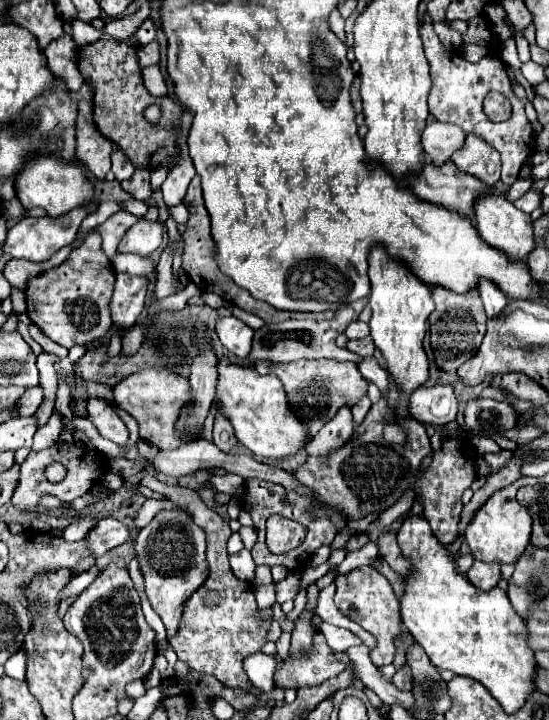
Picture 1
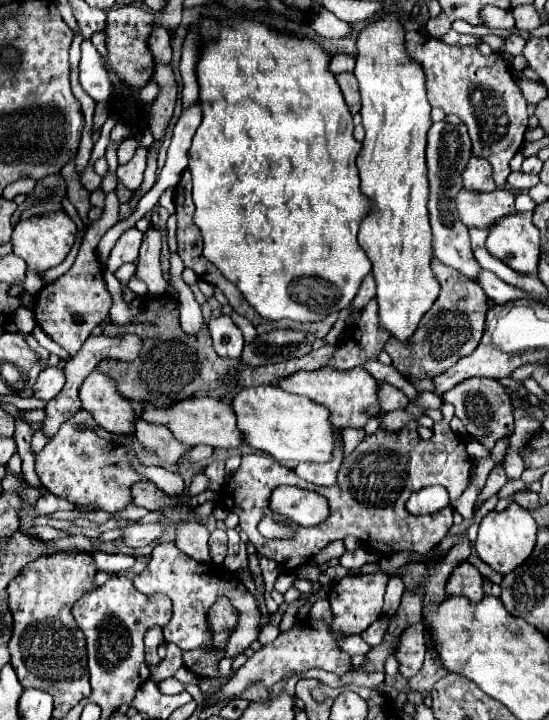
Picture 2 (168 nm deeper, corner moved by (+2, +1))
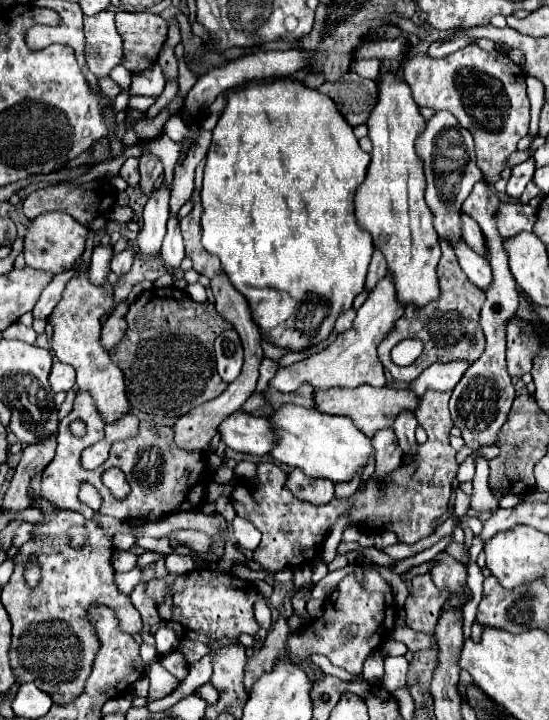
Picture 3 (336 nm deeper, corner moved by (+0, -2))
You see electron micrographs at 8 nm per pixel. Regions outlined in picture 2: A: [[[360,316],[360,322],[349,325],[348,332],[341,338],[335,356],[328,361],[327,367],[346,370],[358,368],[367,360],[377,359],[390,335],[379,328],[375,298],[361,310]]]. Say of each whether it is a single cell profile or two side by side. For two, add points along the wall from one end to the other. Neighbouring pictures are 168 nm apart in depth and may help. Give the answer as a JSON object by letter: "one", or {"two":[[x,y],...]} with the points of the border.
{"A":"one"}

